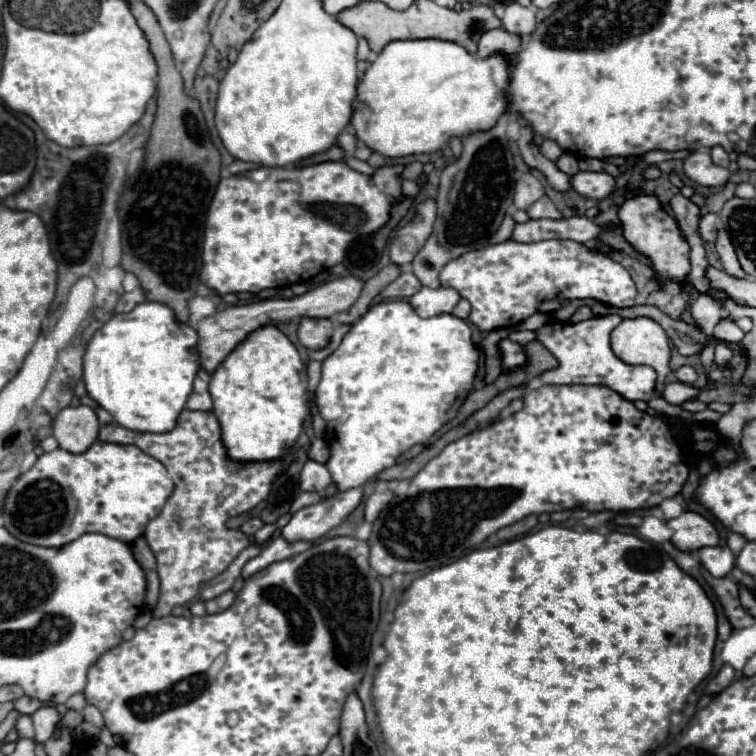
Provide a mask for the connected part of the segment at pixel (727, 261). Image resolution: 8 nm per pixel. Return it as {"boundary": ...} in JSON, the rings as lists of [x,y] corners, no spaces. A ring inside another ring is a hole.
{"boundary":[[[719,231],[719,237],[717,237],[717,243],[715,243],[715,245],[717,245],[719,259],[721,259],[721,263],[723,263],[723,269],[729,271],[729,275],[733,275],[733,277],[737,277],[737,279],[747,277],[745,271],[743,271],[741,265],[739,265],[739,259],[737,259],[737,255],[735,255],[735,249],[733,249],[733,245],[731,245],[731,239],[727,237],[725,231]]]}

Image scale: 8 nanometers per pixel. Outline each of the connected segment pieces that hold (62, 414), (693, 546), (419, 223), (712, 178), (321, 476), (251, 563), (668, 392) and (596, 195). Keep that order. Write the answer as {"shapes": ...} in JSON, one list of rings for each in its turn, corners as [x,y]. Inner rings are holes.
{"shapes":[[[[65,407],[53,419],[53,437],[69,453],[85,453],[99,433],[99,421],[91,407]]],[[[683,511],[679,517],[669,519],[667,527],[673,531],[671,543],[681,551],[697,551],[719,543],[715,525],[695,511]]],[[[425,201],[417,207],[417,215],[411,223],[407,223],[403,229],[399,229],[389,255],[391,263],[397,267],[407,267],[419,247],[423,247],[425,239],[433,231],[433,221],[435,221],[435,201]]],[[[693,151],[685,159],[685,173],[695,183],[707,185],[707,187],[725,185],[729,181],[729,175],[731,175],[729,169],[723,169],[723,167],[713,165],[707,151]]],[[[309,459],[301,471],[301,491],[323,493],[329,483],[331,483],[331,473],[327,465]]],[[[277,537],[277,539],[275,539],[269,547],[265,547],[257,557],[253,557],[253,559],[249,559],[249,561],[245,563],[241,577],[247,579],[247,577],[251,577],[253,573],[265,569],[267,565],[271,565],[271,563],[275,563],[275,561],[289,559],[289,557],[301,553],[301,551],[307,551],[309,547],[311,547],[311,543],[305,543],[305,541],[289,543],[289,541],[285,541],[283,537]]],[[[677,381],[677,383],[669,383],[669,385],[665,385],[663,395],[665,395],[665,399],[667,399],[669,403],[681,405],[681,403],[685,403],[687,399],[697,397],[701,391],[703,391],[703,389],[699,389],[699,387],[685,385],[685,383],[679,383],[679,381]]],[[[579,171],[571,185],[579,195],[589,199],[605,199],[615,191],[615,179],[609,173],[595,171]]]]}

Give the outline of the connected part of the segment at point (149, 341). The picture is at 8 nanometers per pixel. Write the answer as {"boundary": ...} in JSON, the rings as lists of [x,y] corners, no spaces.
{"boundary":[[[145,301],[137,305],[131,313],[113,315],[89,341],[87,359],[83,357],[83,381],[87,395],[93,397],[105,411],[113,415],[113,419],[131,429],[131,431],[149,431],[149,433],[165,433],[171,431],[177,423],[181,409],[187,403],[191,393],[191,385],[195,373],[199,371],[199,359],[191,353],[191,347],[197,343],[197,333],[179,323],[173,317],[173,311],[163,303]]]}

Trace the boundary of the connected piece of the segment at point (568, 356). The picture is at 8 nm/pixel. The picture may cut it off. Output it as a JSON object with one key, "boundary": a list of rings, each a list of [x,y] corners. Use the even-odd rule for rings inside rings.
{"boundary":[[[619,315],[591,317],[579,323],[561,323],[551,321],[535,331],[535,339],[543,343],[551,353],[555,353],[561,363],[561,385],[577,383],[577,385],[607,385],[629,401],[651,401],[657,373],[645,365],[627,365],[617,359],[609,347],[609,333],[621,323]]]}

